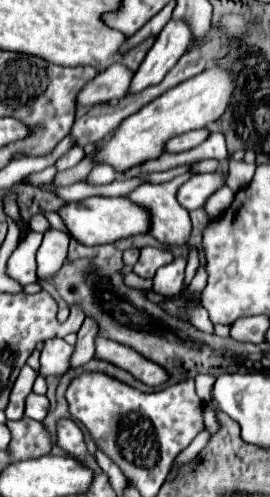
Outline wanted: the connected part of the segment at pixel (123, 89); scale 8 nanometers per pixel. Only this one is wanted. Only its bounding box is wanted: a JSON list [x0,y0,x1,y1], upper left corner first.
[77,64,133,106]

